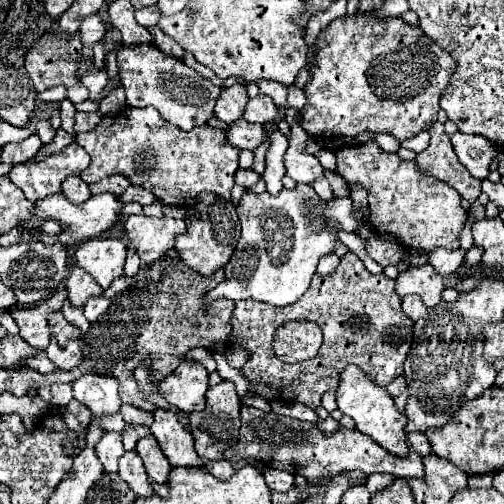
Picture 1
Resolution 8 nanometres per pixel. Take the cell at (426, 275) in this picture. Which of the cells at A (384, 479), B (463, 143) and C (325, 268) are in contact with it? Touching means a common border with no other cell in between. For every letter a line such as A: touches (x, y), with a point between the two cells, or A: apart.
A: apart
B: apart
C: apart

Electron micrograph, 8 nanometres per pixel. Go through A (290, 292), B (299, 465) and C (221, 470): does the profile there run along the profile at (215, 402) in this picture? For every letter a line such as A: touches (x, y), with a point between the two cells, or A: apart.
A: apart
B: touches (238, 432)
C: touches (215, 458)

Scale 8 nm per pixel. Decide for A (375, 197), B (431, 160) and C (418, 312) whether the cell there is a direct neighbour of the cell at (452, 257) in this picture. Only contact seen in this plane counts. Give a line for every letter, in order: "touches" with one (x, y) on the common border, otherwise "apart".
A: touches (444, 248)
B: apart
C: apart

